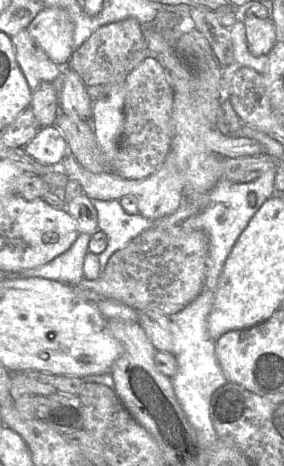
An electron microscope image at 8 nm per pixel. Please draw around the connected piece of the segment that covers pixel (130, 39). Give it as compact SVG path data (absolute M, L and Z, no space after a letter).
M134 19L104 25L74 50L66 67L74 70L88 87L124 83L128 74L150 56L144 37L144 27Z

